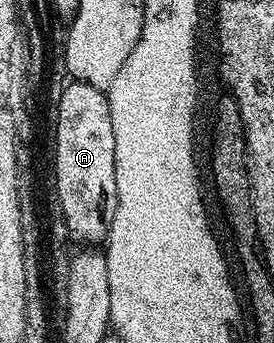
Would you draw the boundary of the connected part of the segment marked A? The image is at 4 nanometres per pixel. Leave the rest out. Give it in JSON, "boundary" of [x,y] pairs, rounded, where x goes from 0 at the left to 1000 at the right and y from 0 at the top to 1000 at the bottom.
{"boundary":[[[255,236],[234,254],[223,362],[215,362],[215,525],[226,630],[248,691],[299,711],[354,711],[394,685],[420,636],[420,379],[405,367],[394,277],[296,236]]]}

